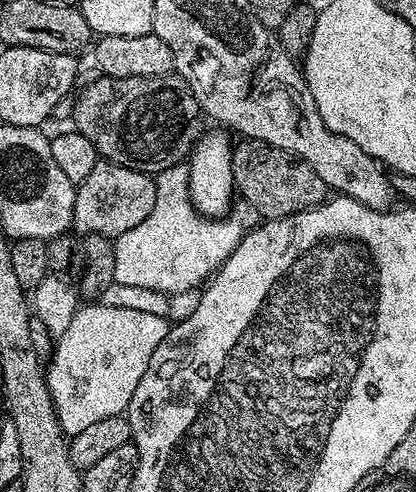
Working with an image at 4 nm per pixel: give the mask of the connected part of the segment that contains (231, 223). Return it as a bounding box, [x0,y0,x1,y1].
[113,163,247,293]

